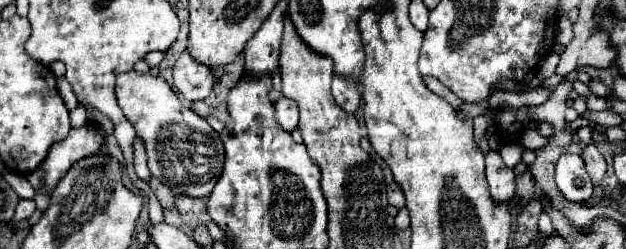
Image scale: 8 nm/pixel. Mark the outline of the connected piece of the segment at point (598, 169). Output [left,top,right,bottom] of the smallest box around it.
[581,141,607,185]

